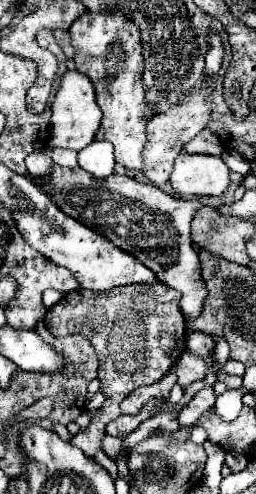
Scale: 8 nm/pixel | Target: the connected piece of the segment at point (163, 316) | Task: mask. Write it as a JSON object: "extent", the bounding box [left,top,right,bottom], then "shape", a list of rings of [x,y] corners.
{"extent":[43,283,187,457],"shape":[[[137,283],[101,293],[77,289],[63,295],[55,307],[47,309],[43,321],[55,337],[83,335],[89,343],[93,343],[99,359],[99,381],[105,401],[99,409],[99,415],[93,417],[91,423],[71,439],[71,443],[83,449],[85,455],[93,457],[101,447],[107,423],[121,415],[119,403],[133,389],[155,383],[167,375],[167,371],[185,351],[187,325],[183,327],[185,317],[181,315],[179,299],[179,291],[163,283]]]}

